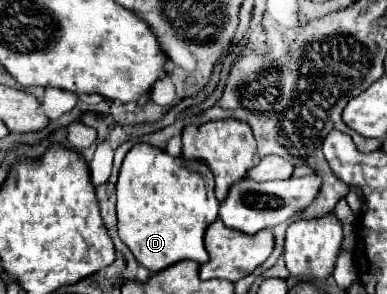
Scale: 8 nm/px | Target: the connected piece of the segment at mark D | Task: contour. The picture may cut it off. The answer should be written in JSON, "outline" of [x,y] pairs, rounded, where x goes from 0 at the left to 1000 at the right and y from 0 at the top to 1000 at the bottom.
{"outline":[[[357,486],[320,534],[300,663],[305,799],[388,929],[475,881],[537,888],[527,786],[563,738],[563,677],[553,670],[553,595],[532,554],[517,541],[475,541],[470,527],[444,534],[424,507]]]}

